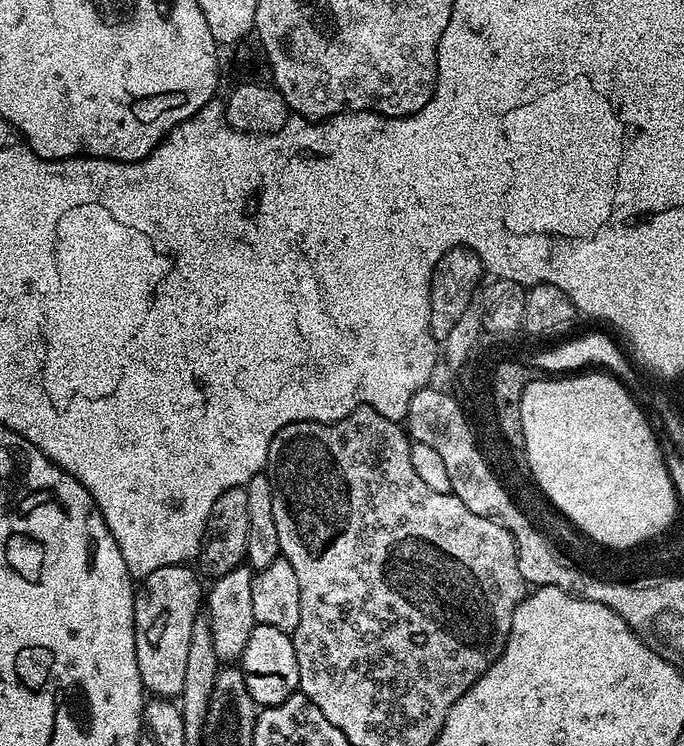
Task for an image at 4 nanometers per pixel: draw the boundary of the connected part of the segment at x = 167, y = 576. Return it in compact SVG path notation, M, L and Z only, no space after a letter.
M175 564L174 566L162 566L162 570L154 570L154 574L143 577L141 586L139 585L136 592L136 657L138 658L138 670L140 671L140 677L144 683L145 693L151 694L153 697L163 698L176 698L179 697L182 690L182 682L186 678L186 658L184 657L190 650L190 634L194 630L194 622L196 617L201 615L202 612L202 588L200 592L200 583L202 583L201 577L197 575L195 571L191 572L191 567L183 564Z

